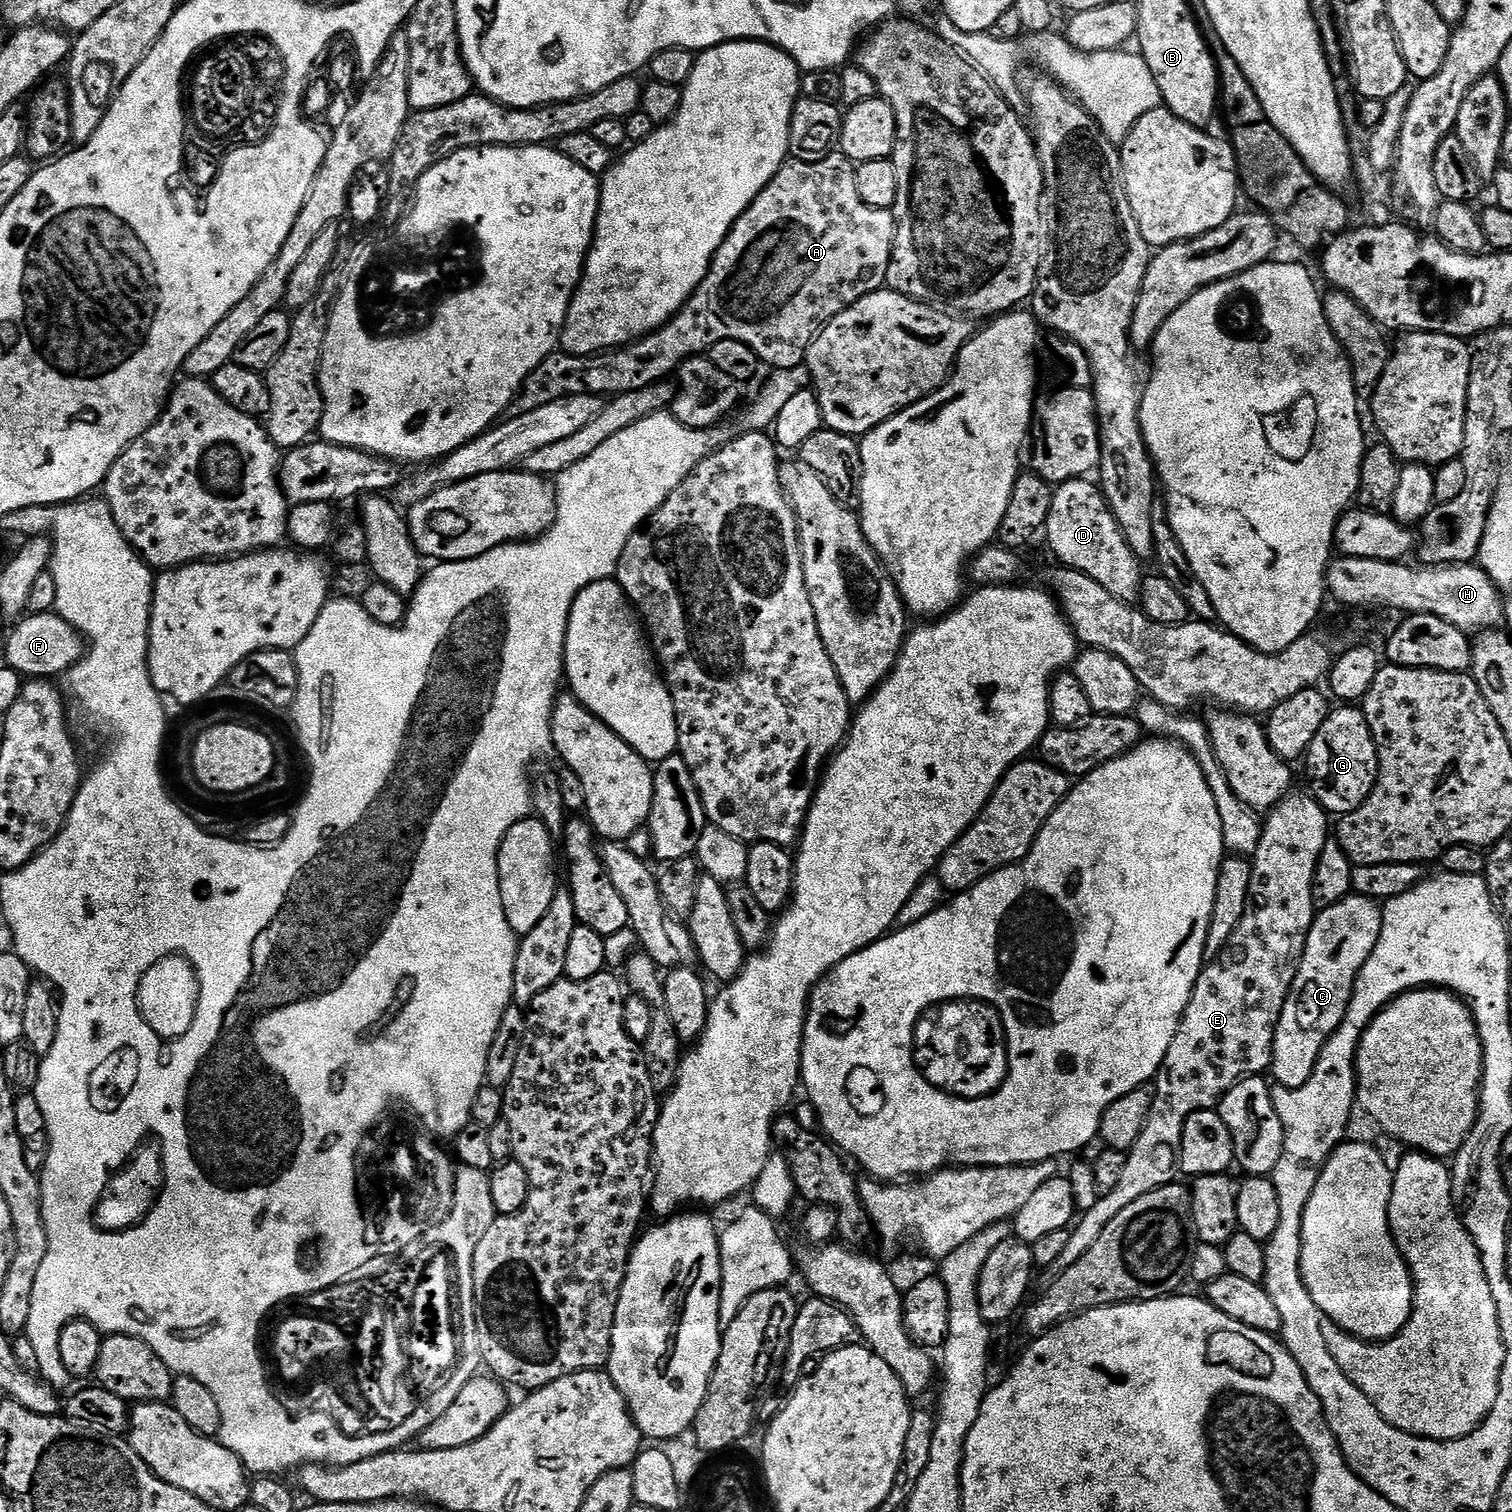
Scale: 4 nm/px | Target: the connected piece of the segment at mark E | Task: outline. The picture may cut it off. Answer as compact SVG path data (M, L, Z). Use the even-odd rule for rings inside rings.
M1296 795L1285 796L1267 813L1263 821L1264 829L1258 842L1258 850L1250 857L1252 877L1242 922L1232 931L1228 945L1217 956L1211 957L1200 971L1182 1022L1178 1026L1178 1034L1174 1034L1174 1042L1170 1042L1170 1050L1166 1050L1166 1058L1154 1077L1156 1097L1146 1126L1142 1134L1138 1134L1138 1142L1134 1142L1132 1151L1128 1153L1126 1170L1118 1186L1103 1193L1100 1200L1094 1202L1094 1206L1090 1206L1090 1210L1083 1212L1075 1221L1062 1254L1058 1254L1058 1262L1054 1262L1046 1270L1049 1277L1061 1276L1067 1268L1074 1266L1074 1262L1078 1262L1078 1258L1082 1258L1082 1254L1086 1254L1086 1250L1090 1250L1090 1246L1098 1242L1098 1234L1102 1234L1102 1230L1106 1230L1106 1226L1110 1226L1110 1222L1114 1222L1114 1218L1118 1218L1118 1214L1122 1214L1126 1206L1138 1202L1138 1198L1142 1198L1142 1194L1150 1194L1150 1190L1158 1190L1163 1184L1173 1183L1172 1171L1175 1173L1178 1168L1182 1130L1190 1114L1215 1109L1220 1099L1240 1080L1260 1076L1271 1069L1276 1027L1300 969L1308 931L1312 928L1314 919L1312 883L1318 854L1322 854L1322 846L1326 846L1330 838L1329 813L1324 811L1315 796Z

